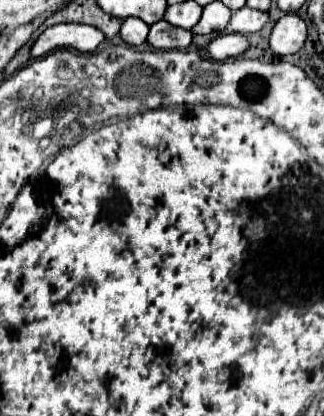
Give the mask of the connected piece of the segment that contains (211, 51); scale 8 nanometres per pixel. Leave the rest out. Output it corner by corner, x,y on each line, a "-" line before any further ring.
219,34
205,46
205,50
213,60
223,62
227,58
235,58
235,56
243,54
247,50
247,46
249,46
249,42
241,34

